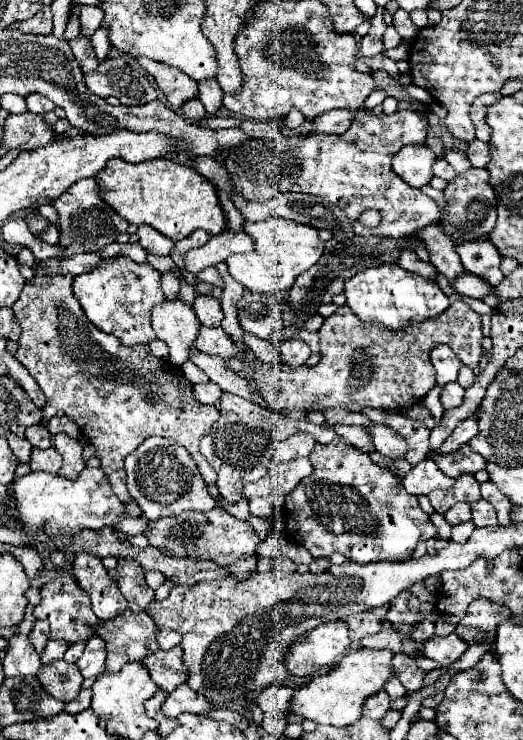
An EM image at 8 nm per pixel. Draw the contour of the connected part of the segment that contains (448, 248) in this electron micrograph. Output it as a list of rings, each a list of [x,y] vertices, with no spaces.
[[[430,224],[422,228],[420,236],[426,242],[426,250],[430,254],[432,266],[442,276],[446,276],[450,284],[452,284],[452,278],[456,278],[456,274],[464,274],[464,266],[460,262],[460,256],[454,250],[454,244],[446,238],[446,234],[438,224]]]

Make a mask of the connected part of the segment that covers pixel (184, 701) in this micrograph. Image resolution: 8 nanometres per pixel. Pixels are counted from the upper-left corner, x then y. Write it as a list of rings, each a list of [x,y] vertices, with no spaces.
[[[180,684],[180,688],[170,692],[166,702],[162,704],[164,716],[170,716],[170,718],[176,718],[184,712],[204,714],[204,712],[210,712],[210,710],[212,710],[210,702],[202,694],[196,694],[188,684]]]

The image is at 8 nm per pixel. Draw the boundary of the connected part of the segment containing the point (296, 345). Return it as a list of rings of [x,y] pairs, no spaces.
[[[290,340],[290,342],[284,342],[284,344],[280,346],[280,352],[282,352],[284,362],[286,362],[288,366],[292,366],[292,368],[298,368],[298,366],[306,364],[308,356],[312,354],[310,346],[308,346],[306,342],[302,342],[302,340]]]

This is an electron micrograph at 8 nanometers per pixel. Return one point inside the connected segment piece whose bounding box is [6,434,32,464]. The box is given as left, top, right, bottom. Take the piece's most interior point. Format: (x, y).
(21, 447)

